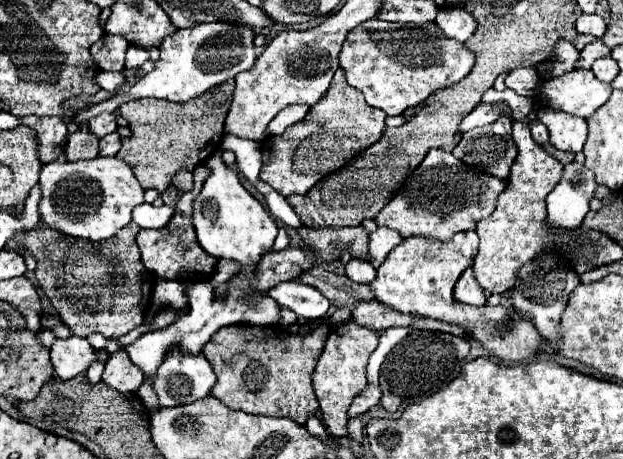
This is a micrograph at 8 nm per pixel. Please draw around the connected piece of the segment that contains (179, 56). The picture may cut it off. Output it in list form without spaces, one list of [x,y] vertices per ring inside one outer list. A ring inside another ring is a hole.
[[[203,22],[195,24],[187,30],[177,30],[171,36],[163,38],[159,44],[159,60],[155,62],[155,70],[139,78],[129,90],[121,90],[117,94],[119,106],[133,98],[159,98],[167,102],[189,102],[209,88],[219,86],[239,72],[247,72],[255,66],[257,54],[253,44],[253,30],[243,24],[229,22]]]

